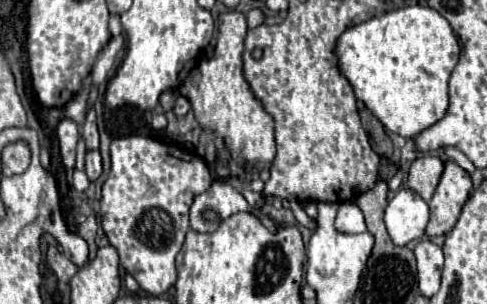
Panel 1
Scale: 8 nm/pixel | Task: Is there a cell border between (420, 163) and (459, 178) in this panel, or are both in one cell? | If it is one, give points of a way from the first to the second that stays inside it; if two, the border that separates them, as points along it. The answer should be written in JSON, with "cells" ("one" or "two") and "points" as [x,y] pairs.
{"cells":"two","points":[[428,202],[433,198],[437,185],[441,180],[444,171],[444,164]]}

